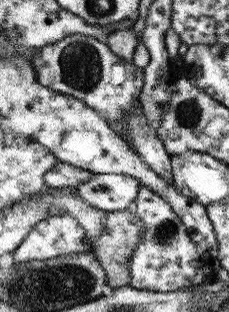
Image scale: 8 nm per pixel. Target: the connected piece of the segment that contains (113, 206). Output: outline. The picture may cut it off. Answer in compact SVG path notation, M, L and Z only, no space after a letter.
M95 173L91 181L81 185L78 190L91 206L112 213L134 209L142 187L142 181L133 176Z

